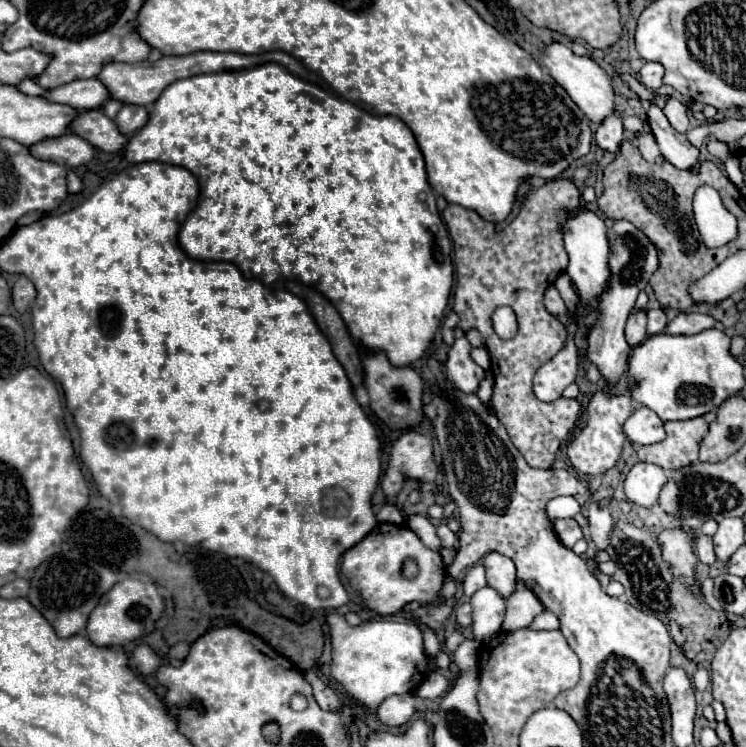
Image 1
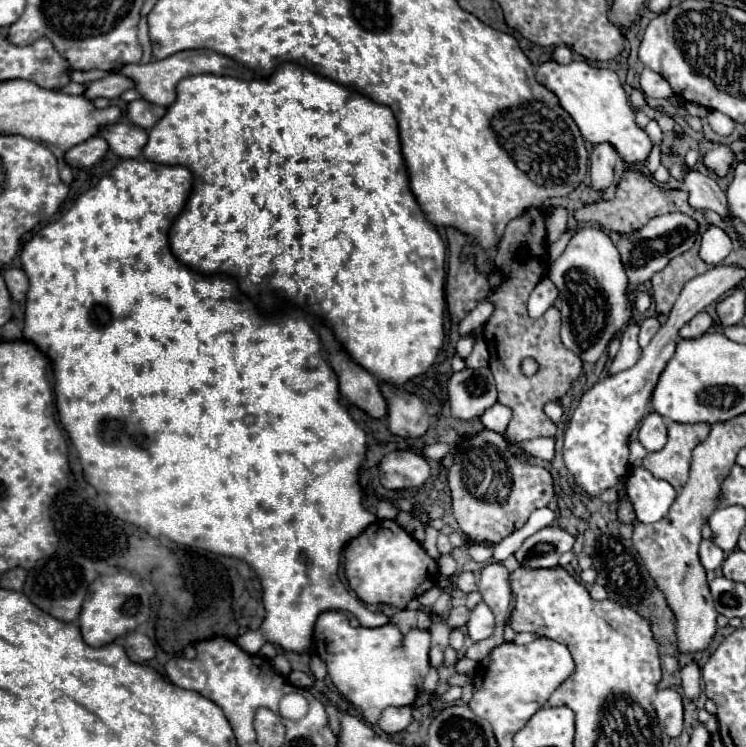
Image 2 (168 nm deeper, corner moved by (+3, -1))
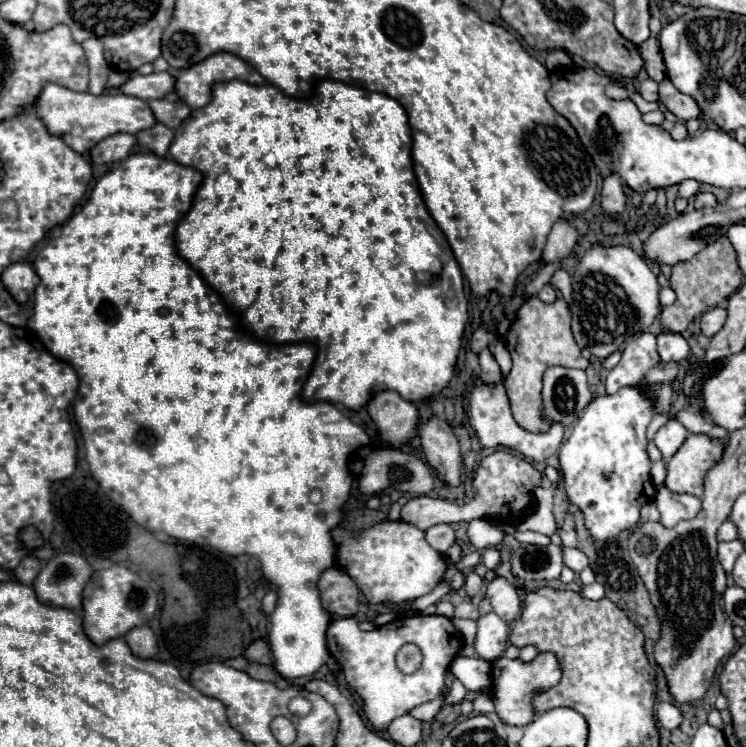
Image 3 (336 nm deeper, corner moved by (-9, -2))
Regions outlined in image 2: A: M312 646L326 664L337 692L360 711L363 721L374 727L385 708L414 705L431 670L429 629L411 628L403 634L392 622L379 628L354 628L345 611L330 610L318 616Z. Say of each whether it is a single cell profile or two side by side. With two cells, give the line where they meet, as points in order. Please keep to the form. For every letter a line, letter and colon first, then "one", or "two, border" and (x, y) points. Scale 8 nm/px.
A: one

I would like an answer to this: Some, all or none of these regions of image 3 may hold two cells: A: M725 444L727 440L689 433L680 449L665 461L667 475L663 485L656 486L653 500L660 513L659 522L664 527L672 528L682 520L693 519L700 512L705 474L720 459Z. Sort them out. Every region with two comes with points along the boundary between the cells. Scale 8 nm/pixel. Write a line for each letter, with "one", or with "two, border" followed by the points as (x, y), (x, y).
A: two, border (663, 485), (665, 484), (675, 492), (687, 492), (700, 498)

